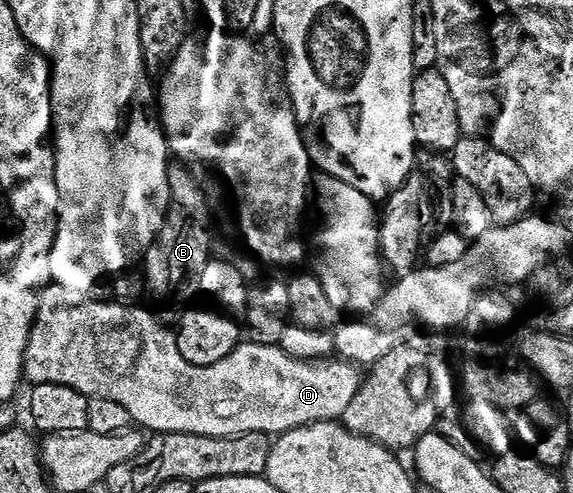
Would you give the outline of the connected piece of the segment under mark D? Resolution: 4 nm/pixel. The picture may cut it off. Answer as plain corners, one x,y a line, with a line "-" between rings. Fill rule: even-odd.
53,283
52,285
44,288
40,292
41,300
39,301
39,309
37,310
37,320
33,323
33,332
29,335
29,344
27,345
27,349
25,350
25,373
24,378
26,380
30,379
30,384
36,385
38,383
50,383
51,385
67,385
71,389
75,389
79,393
83,393
84,395
88,395
90,399
98,399
99,397
107,397
107,401
119,401
119,405
125,406
127,409
127,413
131,413
131,417
133,418
134,424
138,428
144,429
149,433
160,433
163,435
170,435
171,433
187,433
188,435
202,435
203,437
231,437
232,435
246,435
247,433
263,433
264,435
270,437
276,437
278,435
282,435
284,431
290,431
291,429
295,429
296,427
302,427
303,425
311,425
312,423
328,423
330,421
340,420
341,415
347,409
347,405
351,405
351,401
355,401
355,393
362,385
363,379
359,374
357,376
358,368
354,366
354,364
347,363
344,361
336,361
337,363
333,363
334,361
310,361
308,359
292,359
285,350
282,349
279,345
276,347
272,347
271,345
259,345
258,343
254,343
252,341
243,341
241,344
237,346
230,353
227,358
223,361
219,361
215,365
207,365
206,367
196,367
195,365
191,365
186,359
183,357
183,353
179,353
179,345
177,344
176,334
172,330
169,331
164,327
163,324
160,323
159,320
156,319
155,316
152,315
151,312
148,311
147,308
141,307
145,305
130,305
128,303
104,303
101,299
94,299
92,297
86,297
80,291
72,291
71,289
63,289
63,285
59,285
58,283

